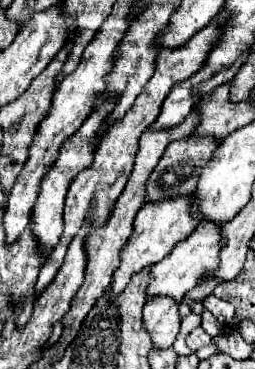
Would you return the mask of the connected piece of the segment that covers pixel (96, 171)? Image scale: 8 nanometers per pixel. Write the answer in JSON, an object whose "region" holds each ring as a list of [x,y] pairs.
{"region":[[[211,20],[203,30],[199,30],[187,44],[183,44],[177,50],[161,50],[161,54],[157,56],[155,62],[155,72],[149,78],[149,82],[145,84],[143,92],[137,96],[137,100],[133,102],[133,106],[127,110],[127,114],[117,120],[107,134],[101,138],[101,146],[97,146],[97,154],[93,158],[93,166],[89,166],[89,170],[81,170],[81,174],[77,174],[77,178],[73,178],[67,198],[65,198],[65,214],[63,214],[63,234],[59,244],[55,246],[55,250],[49,254],[49,258],[45,260],[45,266],[39,272],[39,282],[35,286],[35,296],[41,296],[41,290],[45,290],[45,286],[49,286],[49,282],[53,282],[57,270],[63,264],[65,252],[69,242],[73,240],[73,236],[79,232],[79,228],[85,224],[85,220],[89,220],[89,232],[99,230],[101,226],[105,226],[105,222],[109,220],[109,214],[117,202],[117,198],[121,196],[125,182],[131,174],[133,168],[133,160],[135,160],[135,152],[137,152],[137,142],[139,136],[145,132],[145,128],[149,124],[155,122],[161,104],[165,100],[165,96],[169,94],[171,86],[179,80],[189,78],[193,72],[197,72],[203,62],[205,62],[205,54],[211,50],[211,44],[217,38],[217,22]]]}

